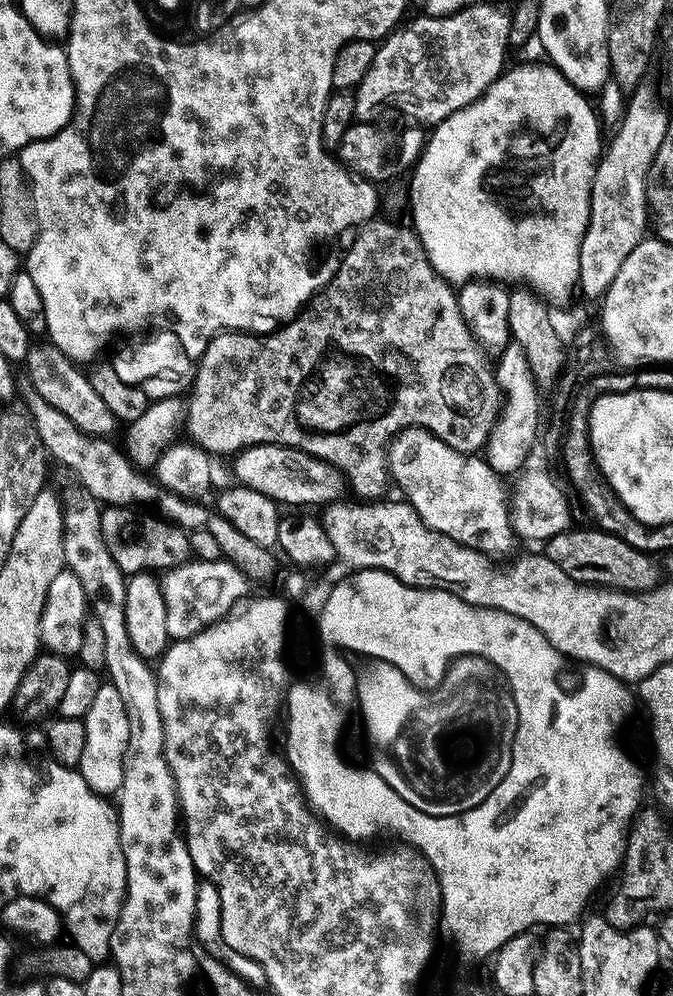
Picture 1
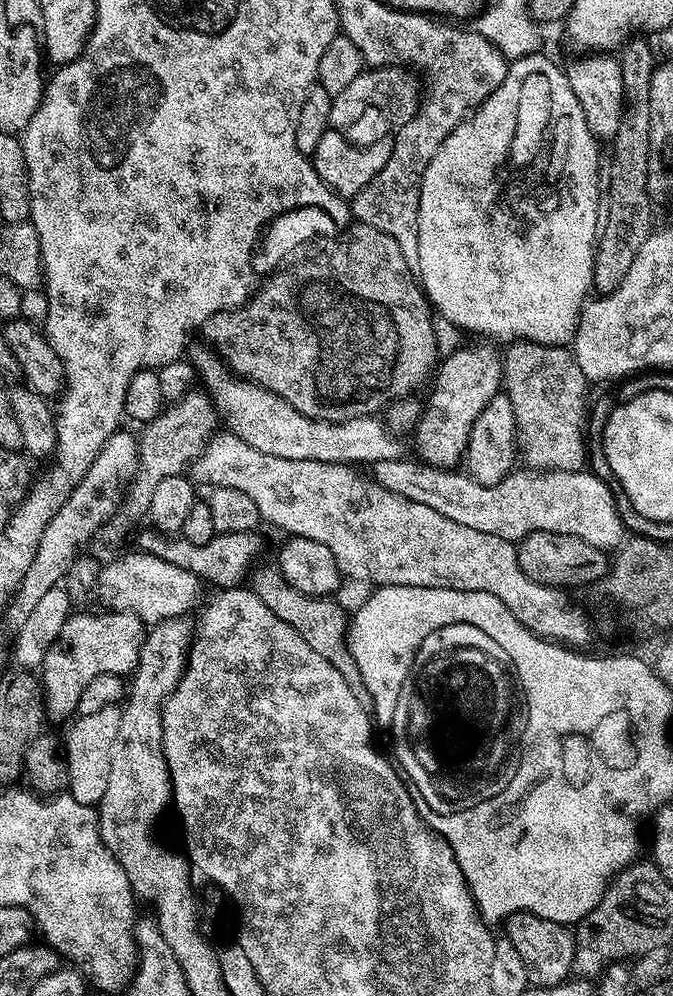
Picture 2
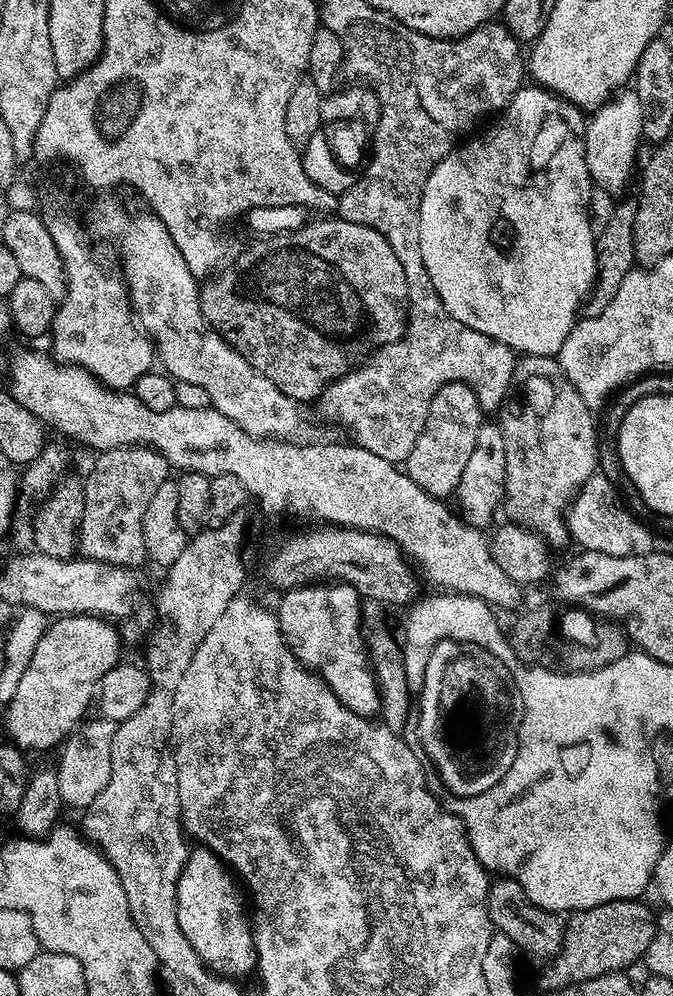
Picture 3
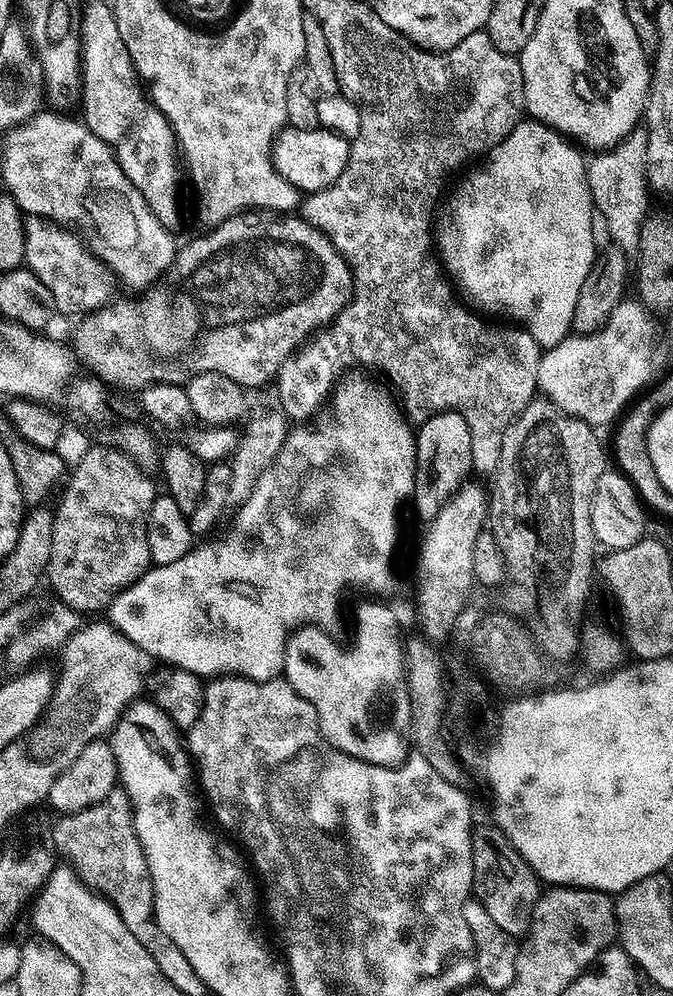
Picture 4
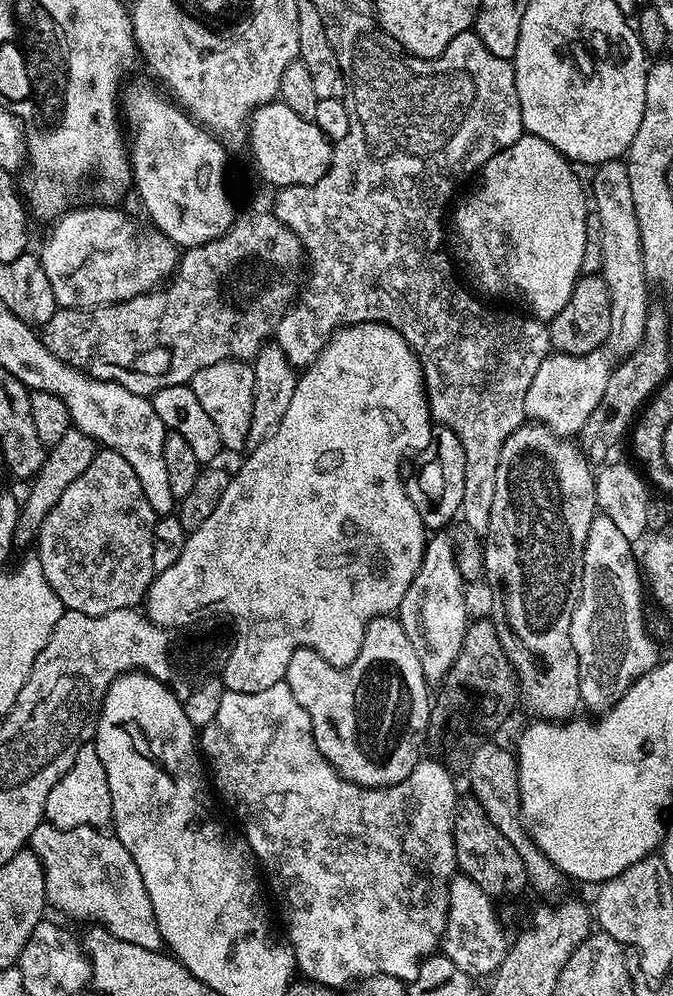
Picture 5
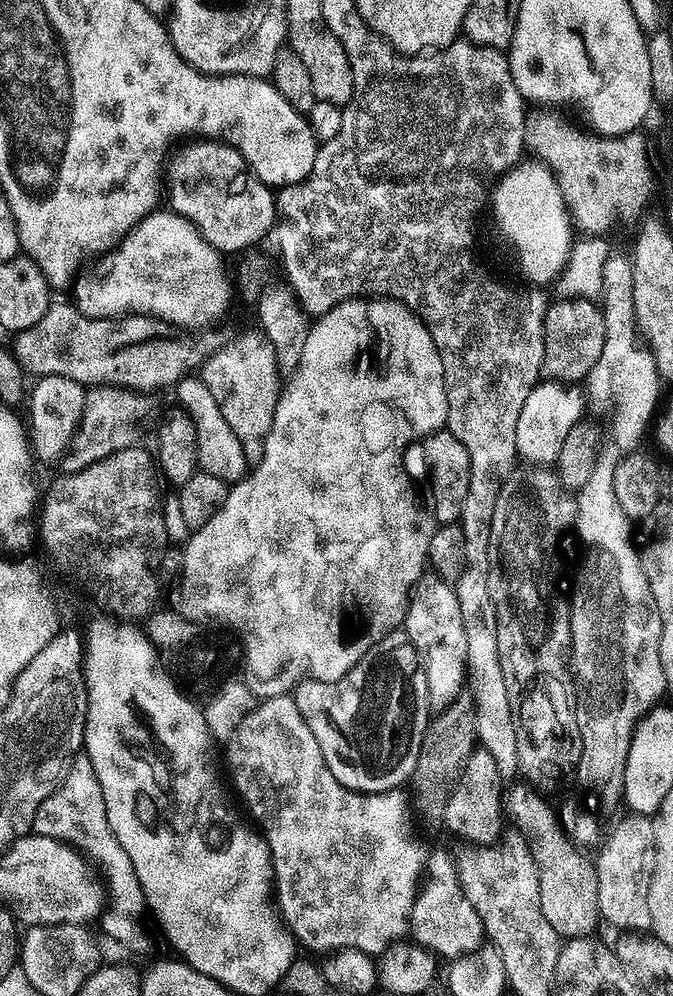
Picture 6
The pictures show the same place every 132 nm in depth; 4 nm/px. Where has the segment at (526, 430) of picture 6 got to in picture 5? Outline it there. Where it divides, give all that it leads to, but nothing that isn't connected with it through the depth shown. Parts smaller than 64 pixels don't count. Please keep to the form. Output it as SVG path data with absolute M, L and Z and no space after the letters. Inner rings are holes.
M604 350L585 356L548 355L542 366L538 366L538 374L534 374L534 382L527 391L525 417L547 428L557 438L572 438L579 434L586 418L590 418L598 402L602 402L602 394L606 394L606 384L614 367L607 355L609 353Z

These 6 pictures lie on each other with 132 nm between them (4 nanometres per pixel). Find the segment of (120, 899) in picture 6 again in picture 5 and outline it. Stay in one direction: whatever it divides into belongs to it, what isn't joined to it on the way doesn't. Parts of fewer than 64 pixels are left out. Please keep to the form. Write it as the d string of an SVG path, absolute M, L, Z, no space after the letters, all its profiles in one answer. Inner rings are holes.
M86 742L78 750L78 758L74 758L74 766L58 778L54 790L46 797L44 818L47 823L62 830L70 830L78 826L90 826L103 829L112 819L112 799L110 798L110 782L106 782L106 766L96 753L96 745Z

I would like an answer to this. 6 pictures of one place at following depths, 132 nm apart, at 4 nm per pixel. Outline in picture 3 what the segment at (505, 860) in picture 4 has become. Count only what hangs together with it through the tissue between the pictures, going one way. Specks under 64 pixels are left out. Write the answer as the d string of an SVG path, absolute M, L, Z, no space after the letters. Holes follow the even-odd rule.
M496 878L488 885L488 916L493 925L516 943L517 949L534 963L544 966L557 956L564 941L564 924L555 912L539 908L522 890L522 886L511 878Z

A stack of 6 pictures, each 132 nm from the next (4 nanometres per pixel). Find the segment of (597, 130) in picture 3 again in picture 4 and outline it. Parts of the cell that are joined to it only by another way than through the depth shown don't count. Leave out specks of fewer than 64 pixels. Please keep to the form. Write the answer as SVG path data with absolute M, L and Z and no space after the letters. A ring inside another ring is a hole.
M637 126L619 140L613 148L597 151L596 156L587 161L588 185L592 195L595 211L604 219L608 227L611 243L619 245L625 252L635 253L640 241L640 231L645 220L650 215L648 209L648 163L646 162L646 146L648 145L648 130Z

